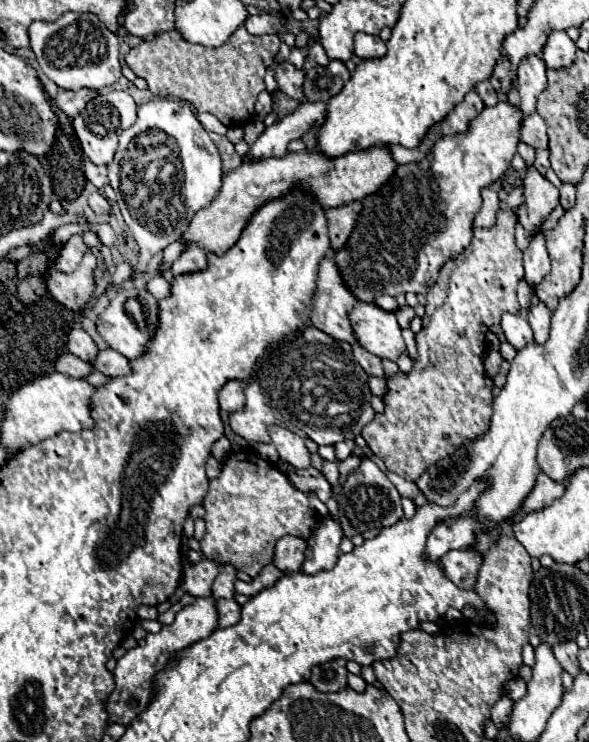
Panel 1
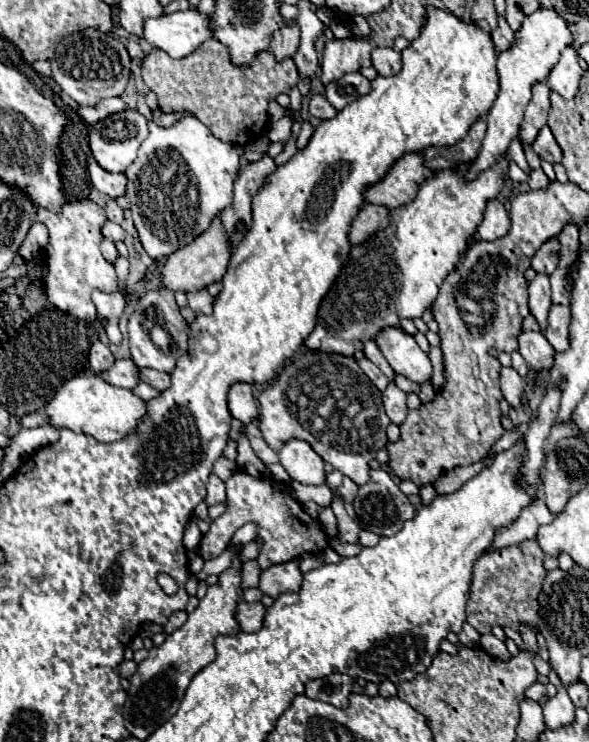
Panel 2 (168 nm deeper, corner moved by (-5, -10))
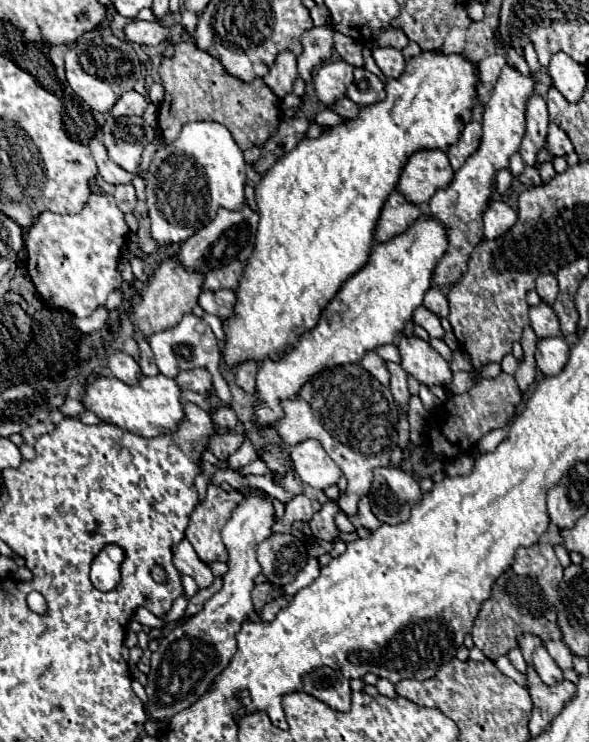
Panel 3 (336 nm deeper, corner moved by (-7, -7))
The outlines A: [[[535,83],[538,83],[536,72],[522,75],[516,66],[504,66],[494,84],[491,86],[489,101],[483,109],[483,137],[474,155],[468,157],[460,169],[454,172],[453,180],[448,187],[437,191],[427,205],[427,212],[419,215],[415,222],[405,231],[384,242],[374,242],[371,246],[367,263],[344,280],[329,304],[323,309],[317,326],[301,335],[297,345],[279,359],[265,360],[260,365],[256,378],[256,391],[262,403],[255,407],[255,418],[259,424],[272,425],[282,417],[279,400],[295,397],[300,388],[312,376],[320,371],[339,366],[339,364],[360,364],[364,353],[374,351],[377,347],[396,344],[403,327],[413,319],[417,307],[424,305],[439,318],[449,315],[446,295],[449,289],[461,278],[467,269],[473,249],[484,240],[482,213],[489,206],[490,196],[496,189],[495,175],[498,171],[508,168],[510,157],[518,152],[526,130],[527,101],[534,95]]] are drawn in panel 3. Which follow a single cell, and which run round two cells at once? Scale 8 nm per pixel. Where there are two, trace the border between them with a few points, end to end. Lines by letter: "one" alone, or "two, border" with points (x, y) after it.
A: two, border (428, 211), (447, 229), (448, 247), (434, 267), (431, 286), (422, 298), (422, 303)

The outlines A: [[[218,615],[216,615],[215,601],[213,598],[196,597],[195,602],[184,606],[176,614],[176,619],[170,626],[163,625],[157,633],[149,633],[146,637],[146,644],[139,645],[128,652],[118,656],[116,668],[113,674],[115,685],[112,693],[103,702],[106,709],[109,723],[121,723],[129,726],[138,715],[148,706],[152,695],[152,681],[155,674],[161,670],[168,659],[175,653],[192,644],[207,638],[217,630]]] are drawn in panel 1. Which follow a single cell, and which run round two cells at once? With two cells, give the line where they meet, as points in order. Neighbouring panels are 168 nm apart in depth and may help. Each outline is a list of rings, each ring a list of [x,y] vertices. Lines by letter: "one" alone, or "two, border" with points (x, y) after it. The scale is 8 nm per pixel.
A: one

